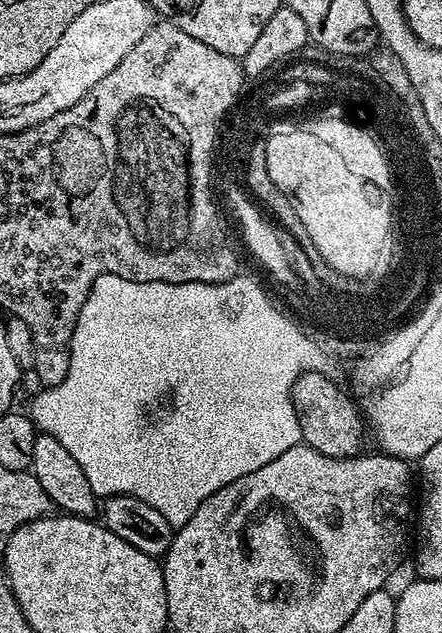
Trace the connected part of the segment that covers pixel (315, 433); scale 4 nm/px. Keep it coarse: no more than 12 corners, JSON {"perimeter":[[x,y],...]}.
{"perimeter":[[324,371],[301,375],[292,406],[301,438],[355,457],[366,421]]}

